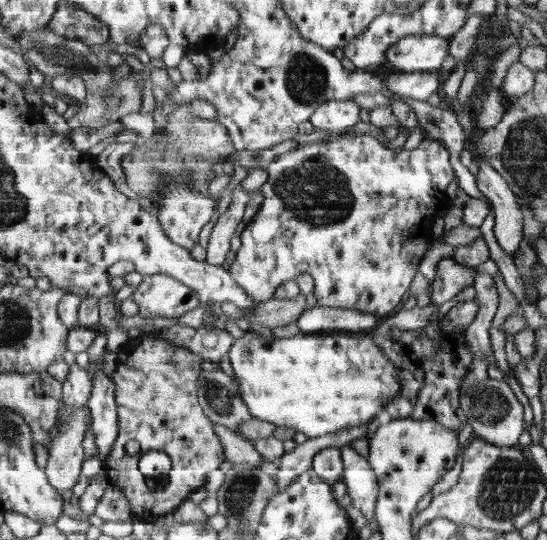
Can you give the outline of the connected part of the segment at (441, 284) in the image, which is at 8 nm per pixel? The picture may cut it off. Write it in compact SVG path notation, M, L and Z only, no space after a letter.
M445 258L438 263L437 274L432 284L431 302L441 305L456 298L466 286L476 282L476 270L458 264L454 258Z

